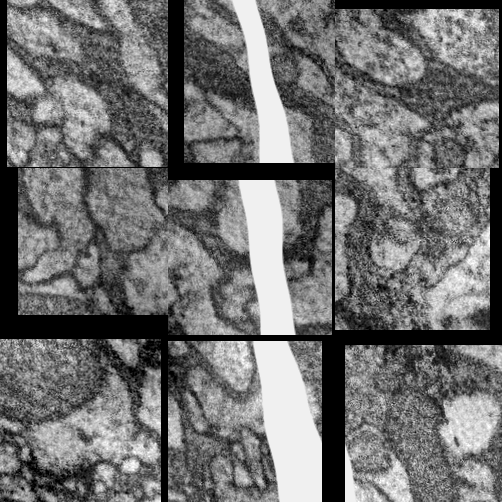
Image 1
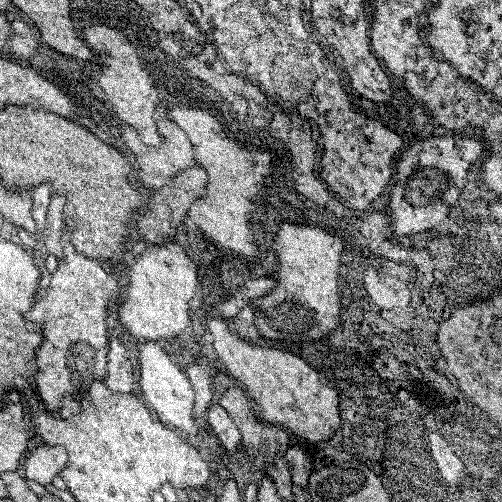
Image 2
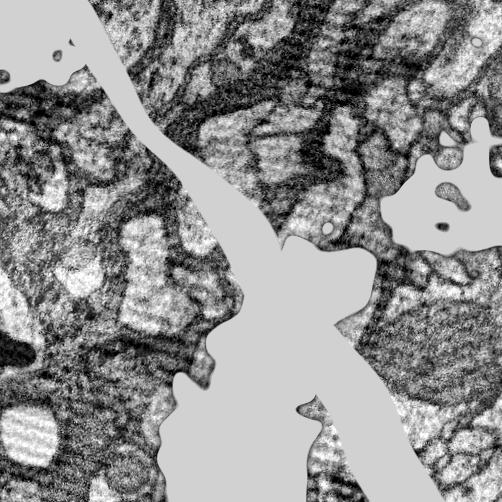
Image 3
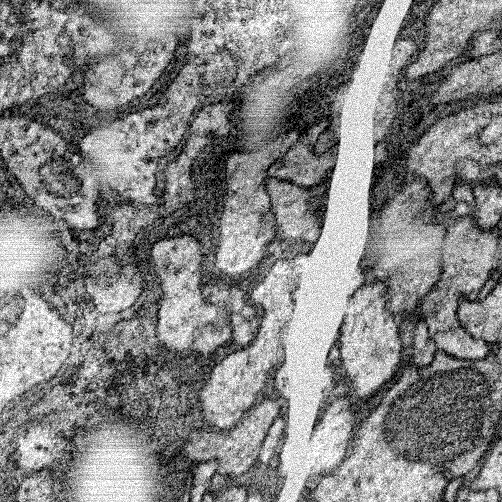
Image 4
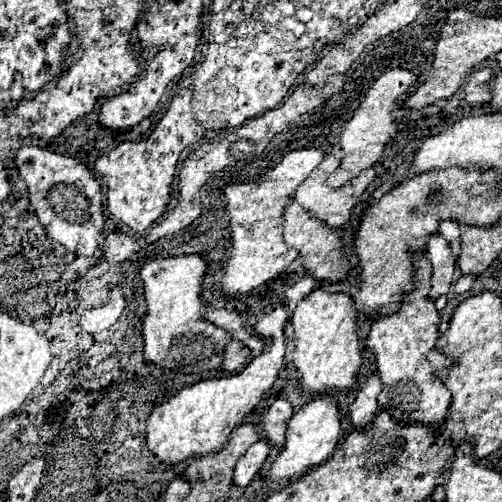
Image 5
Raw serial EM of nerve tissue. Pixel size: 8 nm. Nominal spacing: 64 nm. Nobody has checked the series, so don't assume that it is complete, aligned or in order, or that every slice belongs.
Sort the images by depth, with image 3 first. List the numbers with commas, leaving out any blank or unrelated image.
3, 1, 4, 5, 2

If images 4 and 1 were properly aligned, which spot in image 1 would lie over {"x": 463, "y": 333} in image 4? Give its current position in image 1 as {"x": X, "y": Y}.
{"x": 43, "y": 259}

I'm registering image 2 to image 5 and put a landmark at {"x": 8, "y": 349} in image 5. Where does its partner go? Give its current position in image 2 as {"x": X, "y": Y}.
{"x": 481, "y": 335}

